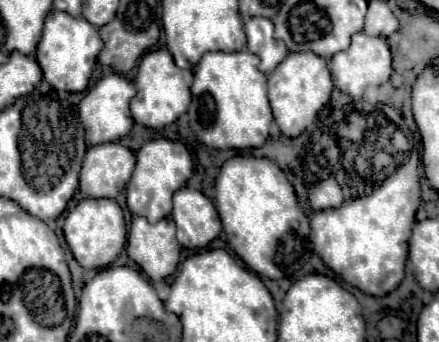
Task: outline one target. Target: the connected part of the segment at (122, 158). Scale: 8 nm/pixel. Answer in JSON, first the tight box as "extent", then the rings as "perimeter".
{"extent":[79,142,133,198],"perimeter":[[[119,142],[89,148],[79,174],[79,190],[85,198],[117,198],[127,186],[133,168],[133,152]]]}

